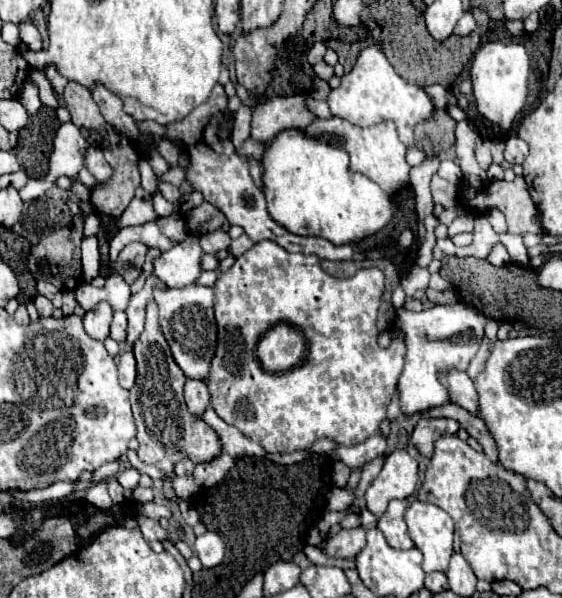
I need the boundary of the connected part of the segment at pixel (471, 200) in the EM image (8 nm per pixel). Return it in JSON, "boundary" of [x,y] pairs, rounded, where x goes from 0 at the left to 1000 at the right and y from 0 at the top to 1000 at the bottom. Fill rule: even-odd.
{"boundary":[[[918,294],[911,304],[872,304],[861,314],[822,314],[819,334],[840,351],[861,358],[865,351],[886,348],[900,361],[900,375],[907,391],[936,391],[947,388],[954,395],[968,395],[968,385],[954,375],[950,358],[954,344],[940,324],[936,304],[929,294]]]}

